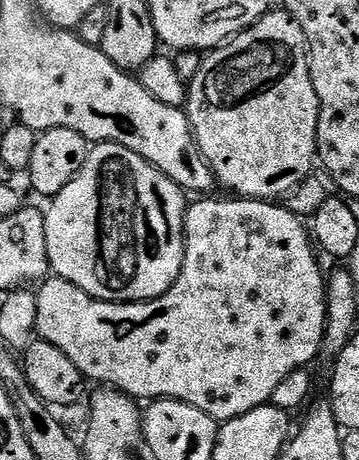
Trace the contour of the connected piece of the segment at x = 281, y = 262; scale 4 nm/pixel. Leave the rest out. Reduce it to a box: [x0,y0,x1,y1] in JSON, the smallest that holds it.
[36,198,327,422]

